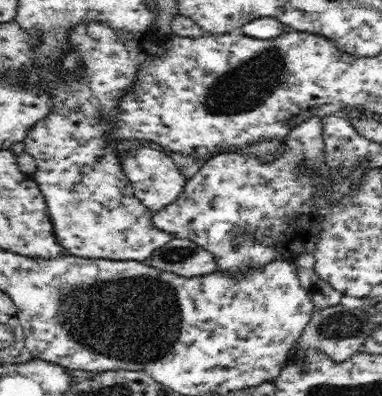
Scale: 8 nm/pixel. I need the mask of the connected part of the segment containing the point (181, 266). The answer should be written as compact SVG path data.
M172 238L168 244L155 249L147 263L154 269L170 271L180 277L208 275L219 269L209 251L182 238Z

